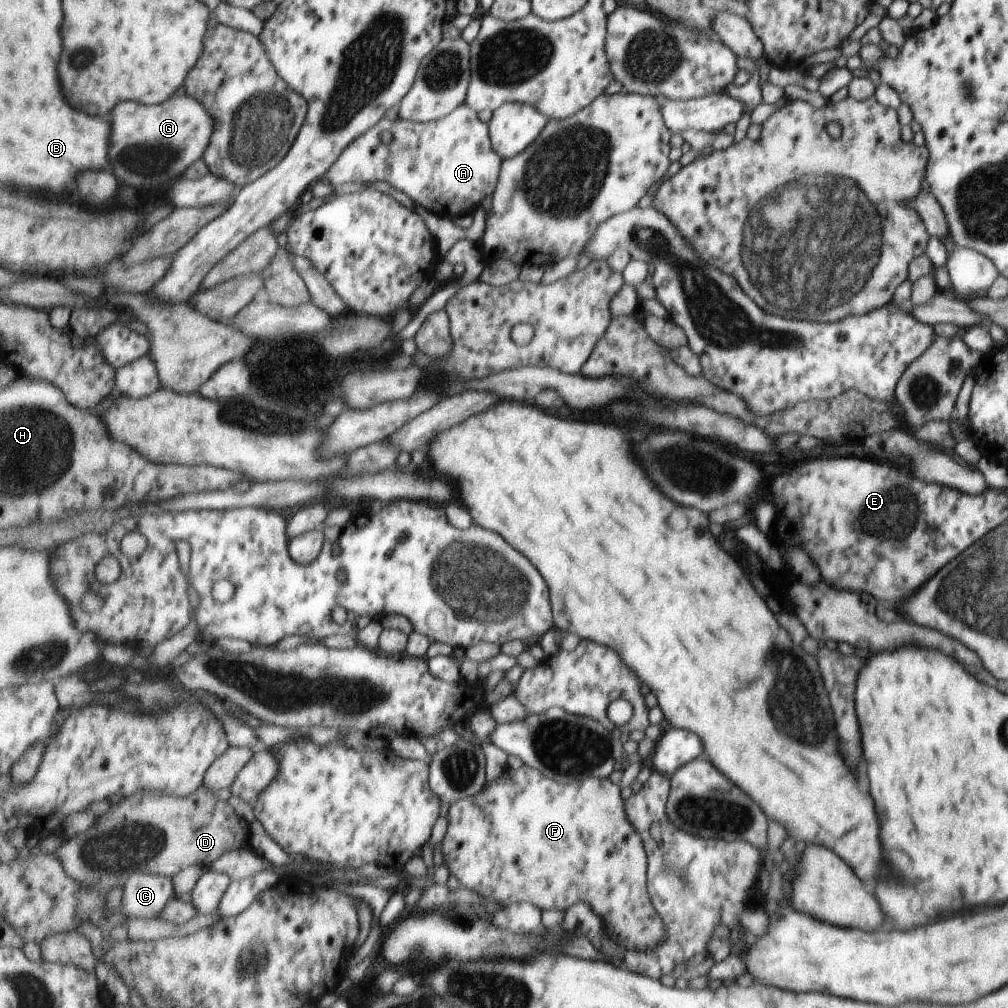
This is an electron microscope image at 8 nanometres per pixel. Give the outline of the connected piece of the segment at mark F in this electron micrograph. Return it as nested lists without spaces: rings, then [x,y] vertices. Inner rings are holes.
[[[524,765],[518,770],[505,769],[503,775],[495,781],[488,784],[477,794],[467,799],[459,800],[452,806],[447,808],[449,817],[449,828],[443,844],[443,854],[446,859],[446,865],[450,870],[450,874],[454,874],[461,882],[462,887],[476,891],[480,898],[486,901],[498,902],[502,908],[508,908],[518,903],[534,903],[544,910],[564,910],[576,906],[580,903],[589,904],[598,916],[604,922],[606,932],[627,951],[634,949],[640,953],[653,951],[658,945],[661,945],[667,939],[667,930],[665,921],[661,919],[661,915],[654,907],[648,891],[648,854],[645,852],[643,840],[638,834],[637,829],[629,821],[627,814],[624,814],[624,802],[620,796],[620,788],[616,783],[606,778],[586,777],[581,781],[565,785],[561,782],[552,780],[547,777],[541,770],[532,768],[530,765]]]

